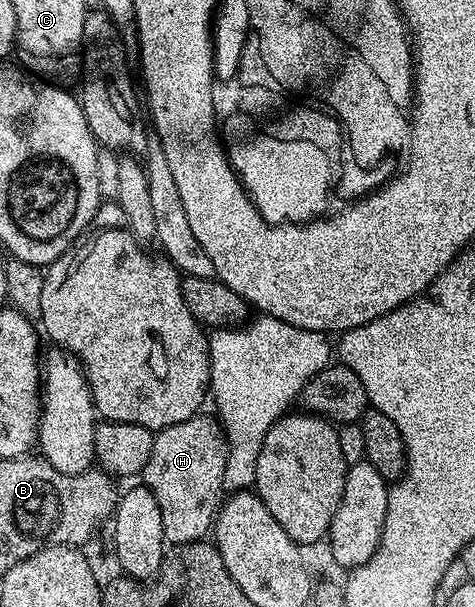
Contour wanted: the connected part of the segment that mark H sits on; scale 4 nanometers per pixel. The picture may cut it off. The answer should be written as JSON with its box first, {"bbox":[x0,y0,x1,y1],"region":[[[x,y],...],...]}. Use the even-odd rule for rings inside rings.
{"bbox":[140,415,227,547],"region":[[[199,415],[197,417],[189,417],[184,419],[184,423],[172,423],[172,427],[164,427],[157,430],[154,433],[154,442],[152,443],[152,455],[148,455],[148,463],[143,467],[140,477],[144,482],[146,488],[152,491],[152,495],[156,497],[156,503],[160,505],[160,519],[164,519],[164,535],[167,542],[171,546],[177,547],[179,545],[187,545],[193,541],[203,540],[211,532],[214,524],[214,515],[218,512],[220,504],[220,494],[223,492],[221,480],[224,477],[224,469],[226,463],[227,442],[226,436],[223,433],[221,424],[213,416],[205,417],[205,415]]]}

